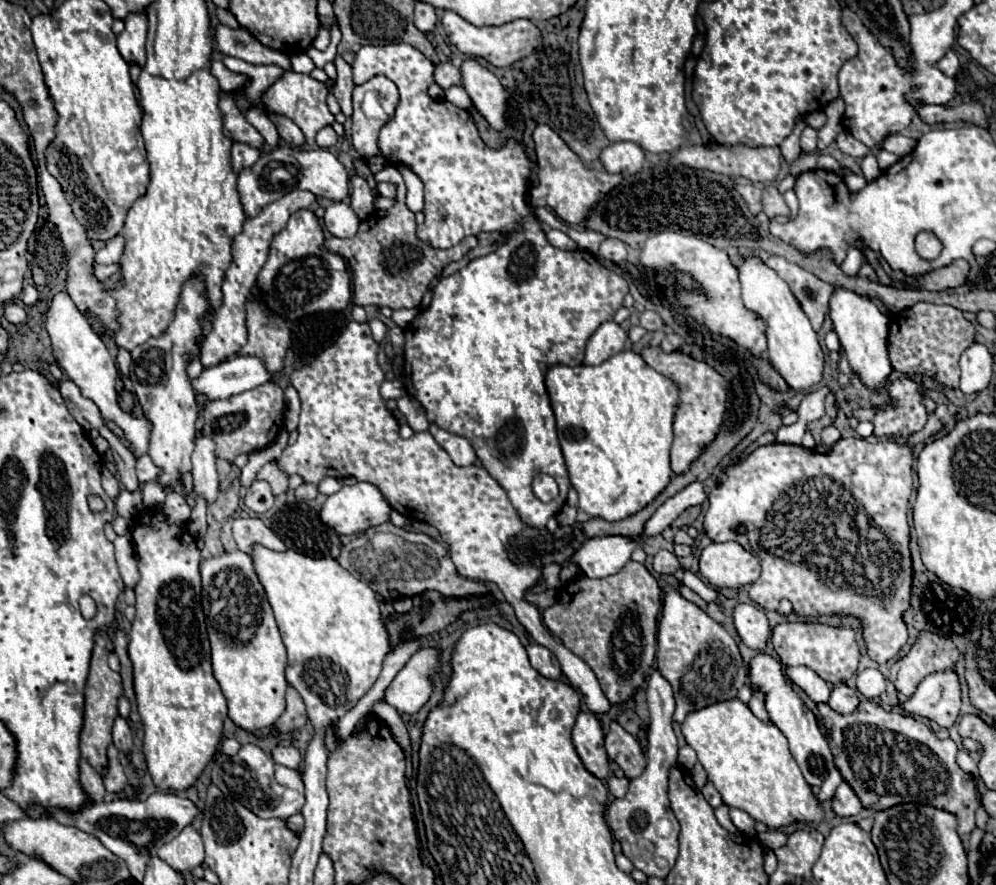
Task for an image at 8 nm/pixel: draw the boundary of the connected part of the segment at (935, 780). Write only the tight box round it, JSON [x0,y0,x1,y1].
[815,701,979,835]

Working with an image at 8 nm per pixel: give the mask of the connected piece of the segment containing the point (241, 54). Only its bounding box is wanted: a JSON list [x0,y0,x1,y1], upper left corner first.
[213,23,291,71]

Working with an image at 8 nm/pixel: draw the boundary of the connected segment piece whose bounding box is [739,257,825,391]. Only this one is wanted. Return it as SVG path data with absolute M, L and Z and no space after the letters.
M743 259L739 265L739 279L743 289L743 303L747 309L759 313L767 321L767 341L769 341L769 361L779 371L779 375L787 381L787 385L795 391L807 391L815 387L823 379L825 353L821 351L817 333L813 331L809 319L805 317L801 305L789 287L773 269L769 269L761 259Z

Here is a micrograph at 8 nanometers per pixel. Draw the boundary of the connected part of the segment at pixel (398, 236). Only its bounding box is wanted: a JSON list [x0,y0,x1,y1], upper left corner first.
[325,165,477,309]

